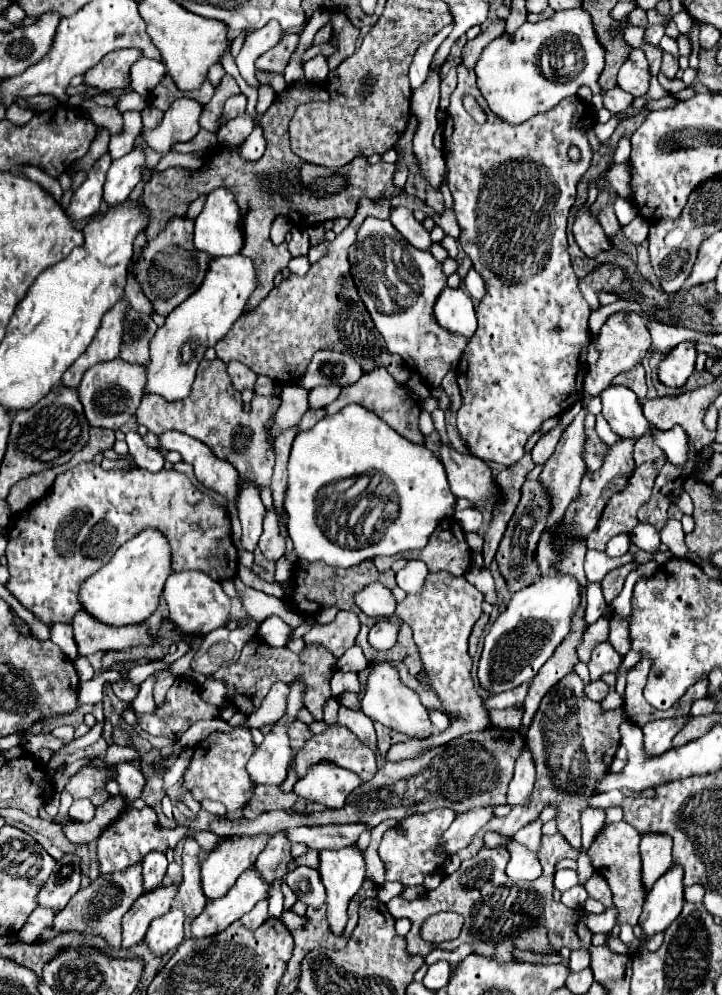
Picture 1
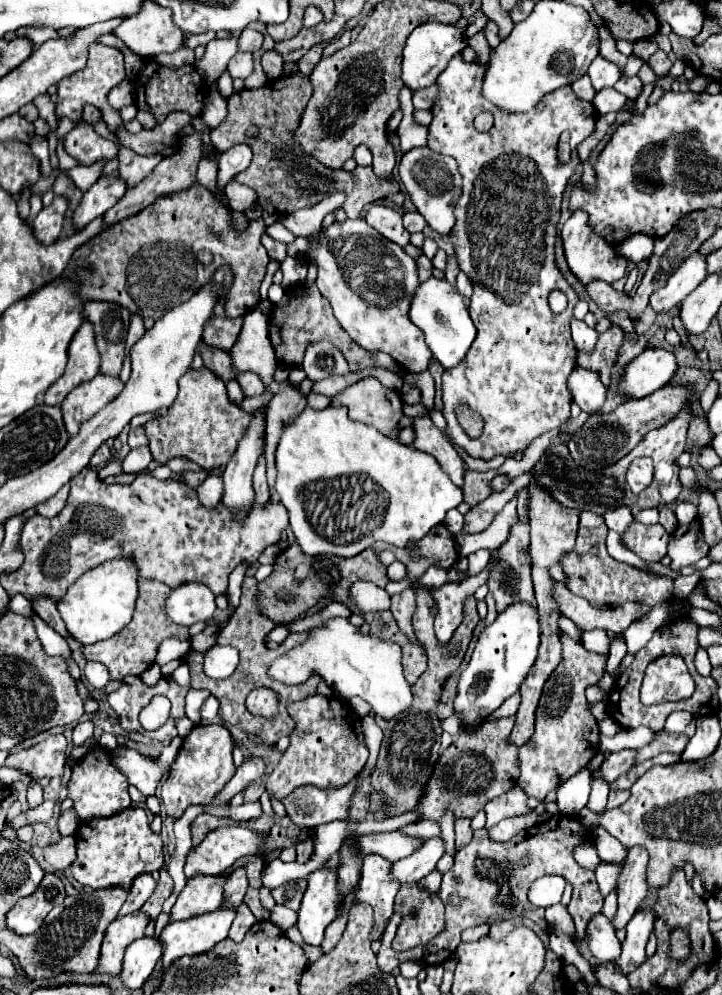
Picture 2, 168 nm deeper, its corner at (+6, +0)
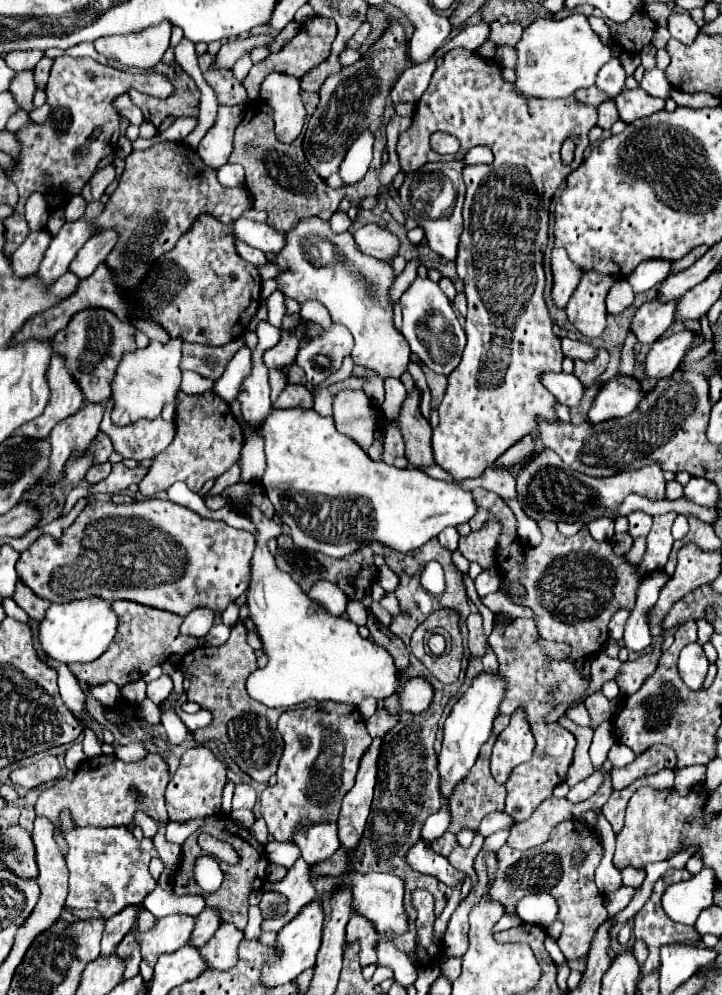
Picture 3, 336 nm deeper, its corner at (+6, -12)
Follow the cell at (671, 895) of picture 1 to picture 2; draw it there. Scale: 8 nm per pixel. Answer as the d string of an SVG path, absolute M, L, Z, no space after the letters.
M640 910L634 914L634 918L628 922L626 926L626 938L622 942L622 952L614 962L614 966L628 976L628 972L634 972L644 960L646 960L646 942L648 936L652 934L652 926L654 926L654 914L652 910Z

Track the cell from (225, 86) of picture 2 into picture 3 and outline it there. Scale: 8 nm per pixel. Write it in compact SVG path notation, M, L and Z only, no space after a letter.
M220 106L214 126L208 130L208 134L198 144L196 152L200 154L202 162L208 168L220 168L228 162L232 154L232 140L234 130L242 120L242 108L240 106Z

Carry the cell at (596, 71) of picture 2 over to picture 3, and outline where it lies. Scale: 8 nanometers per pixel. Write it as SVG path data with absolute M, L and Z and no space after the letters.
M614 46L614 50L616 50L616 56L608 64L604 64L596 76L596 88L602 90L608 98L614 98L616 92L624 90L624 80L626 80L626 72L618 60L618 54L622 50L618 46Z

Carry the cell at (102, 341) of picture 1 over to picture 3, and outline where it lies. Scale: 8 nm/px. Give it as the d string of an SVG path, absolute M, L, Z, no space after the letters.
M52 356L48 384L52 384L52 400L36 420L30 420L22 426L22 434L26 436L46 438L60 420L72 416L84 404L84 394L64 364L64 356Z

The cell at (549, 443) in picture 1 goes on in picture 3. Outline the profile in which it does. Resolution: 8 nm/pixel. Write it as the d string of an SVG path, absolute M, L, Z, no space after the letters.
M496 518L486 520L486 524L480 530L460 538L460 552L470 562L478 562L482 568L488 568L488 564L492 564L496 554L494 550L496 550L496 540L500 536L500 530L502 530L500 520Z

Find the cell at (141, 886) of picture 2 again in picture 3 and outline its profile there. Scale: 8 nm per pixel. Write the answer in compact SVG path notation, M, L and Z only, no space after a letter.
M128 906L110 920L106 920L106 928L102 936L102 956L110 954L118 946L118 942L132 930L136 922L136 914L138 914L138 906Z

